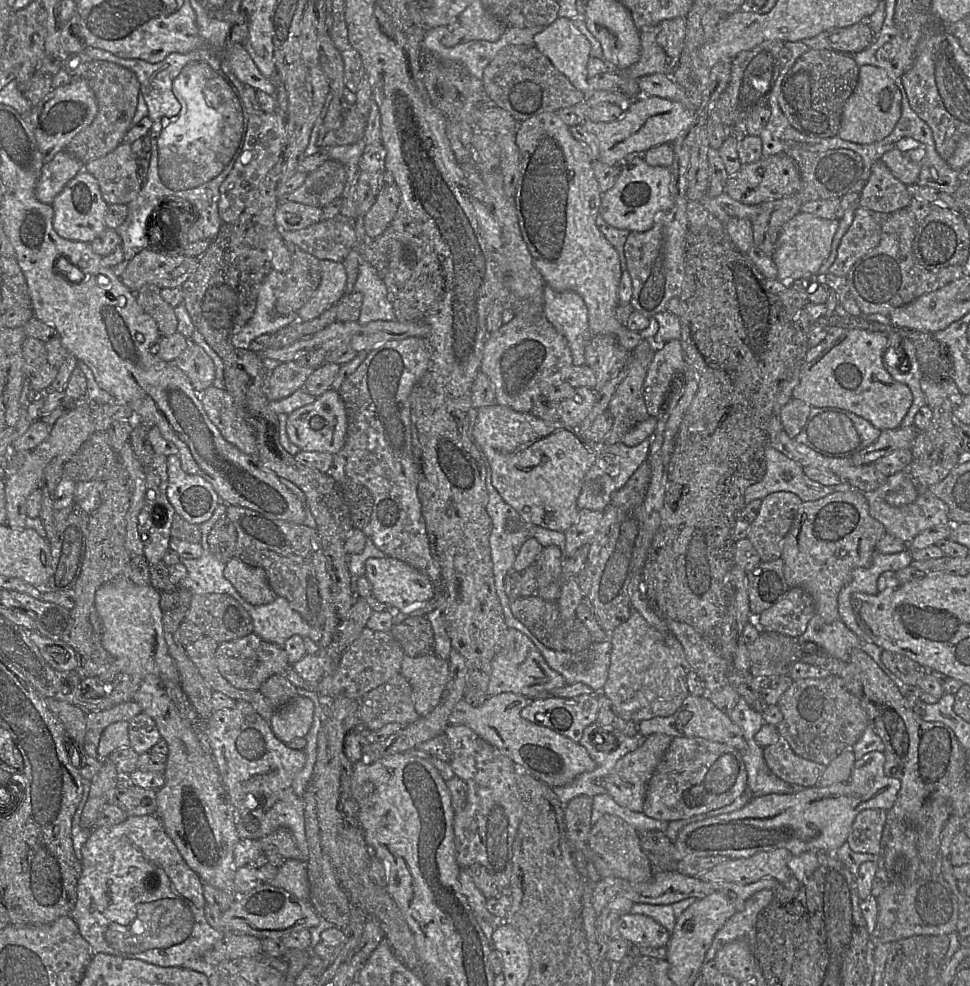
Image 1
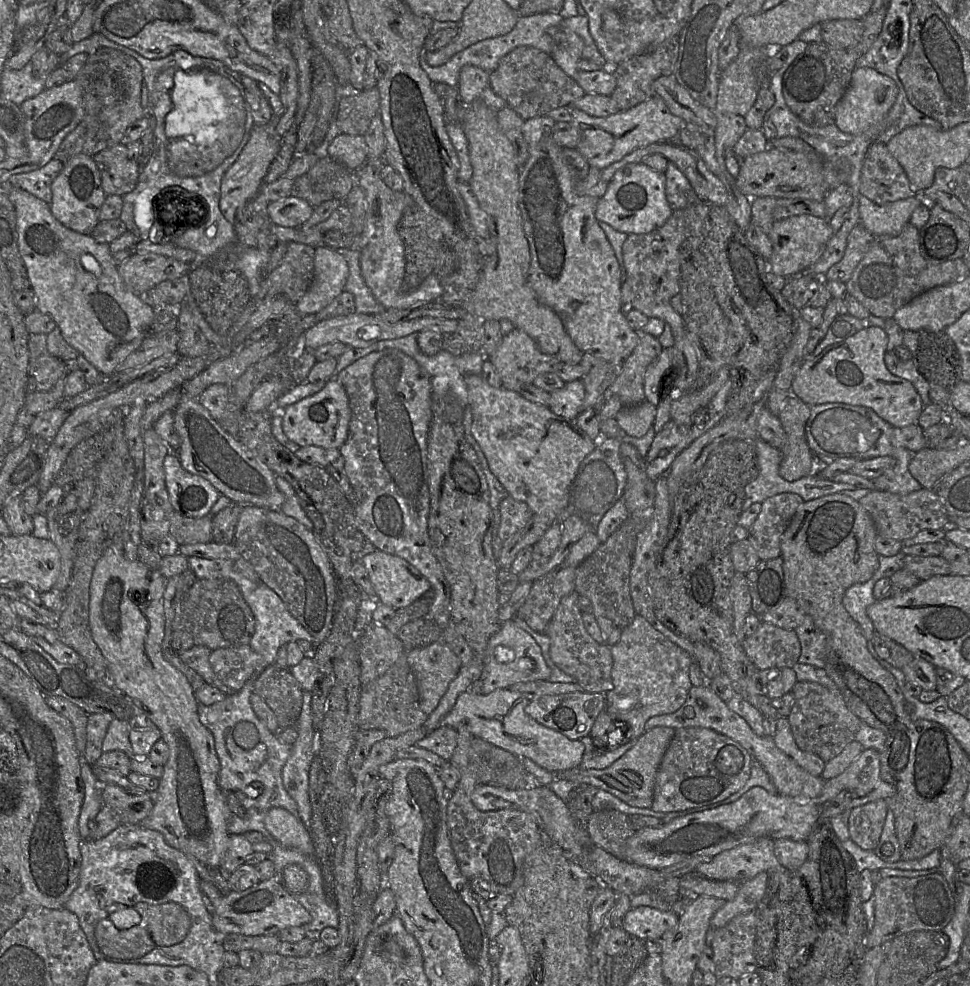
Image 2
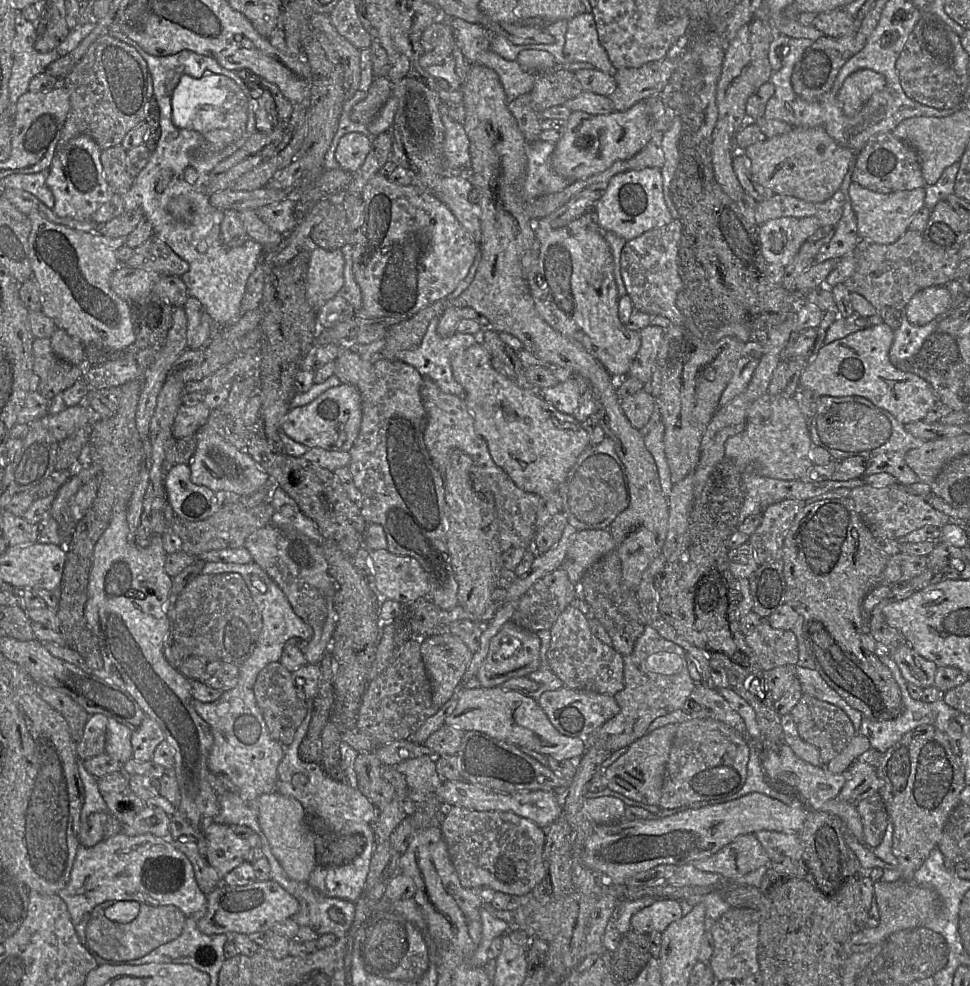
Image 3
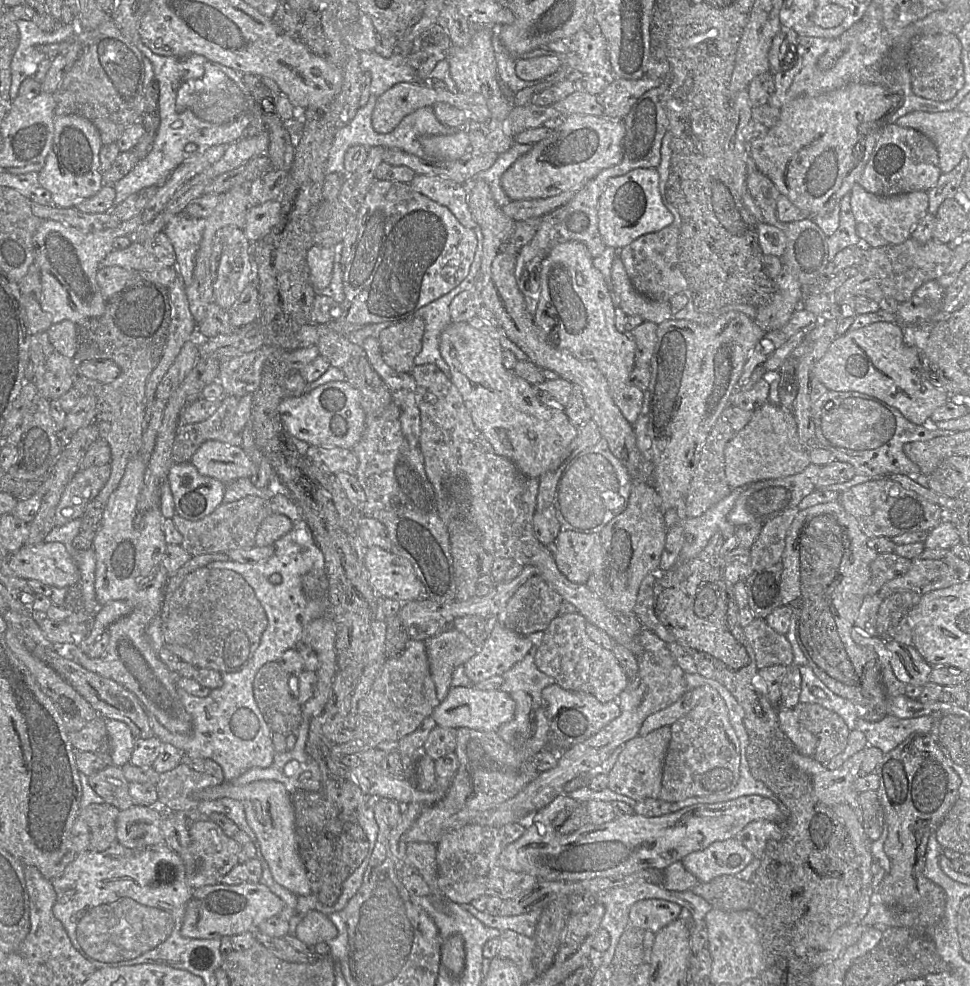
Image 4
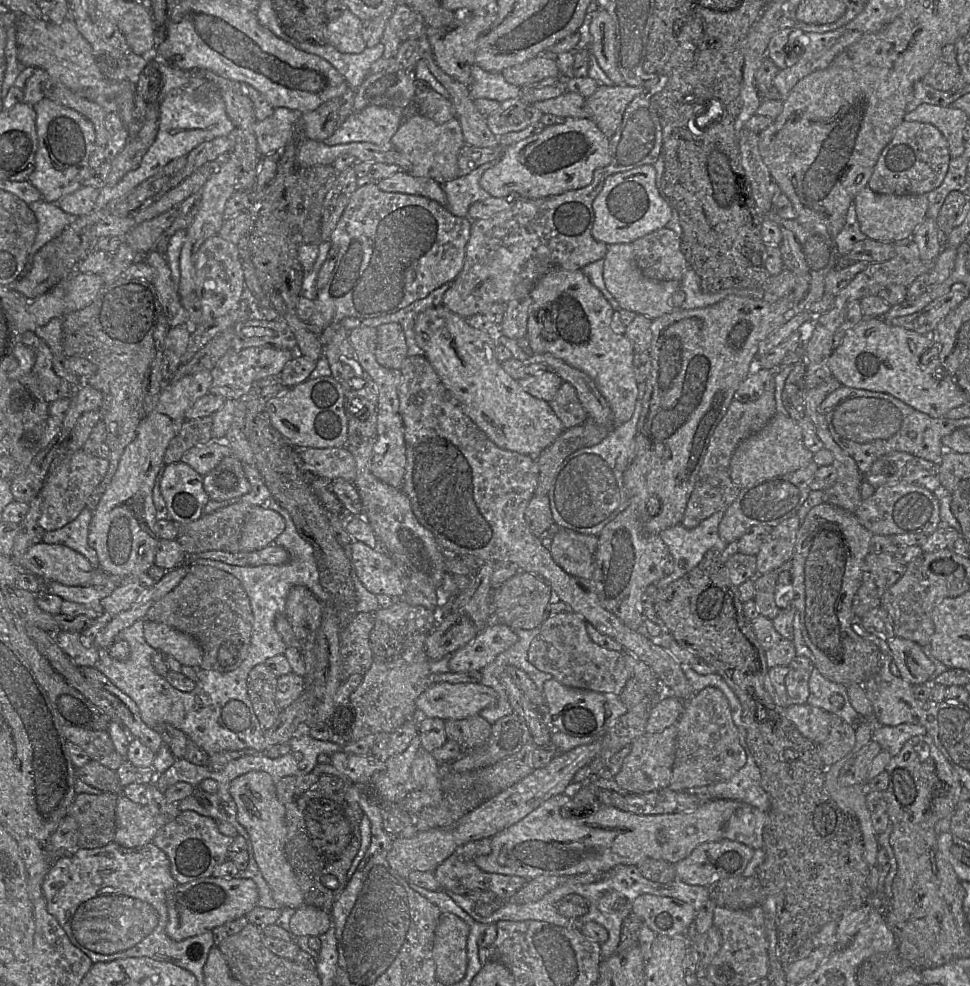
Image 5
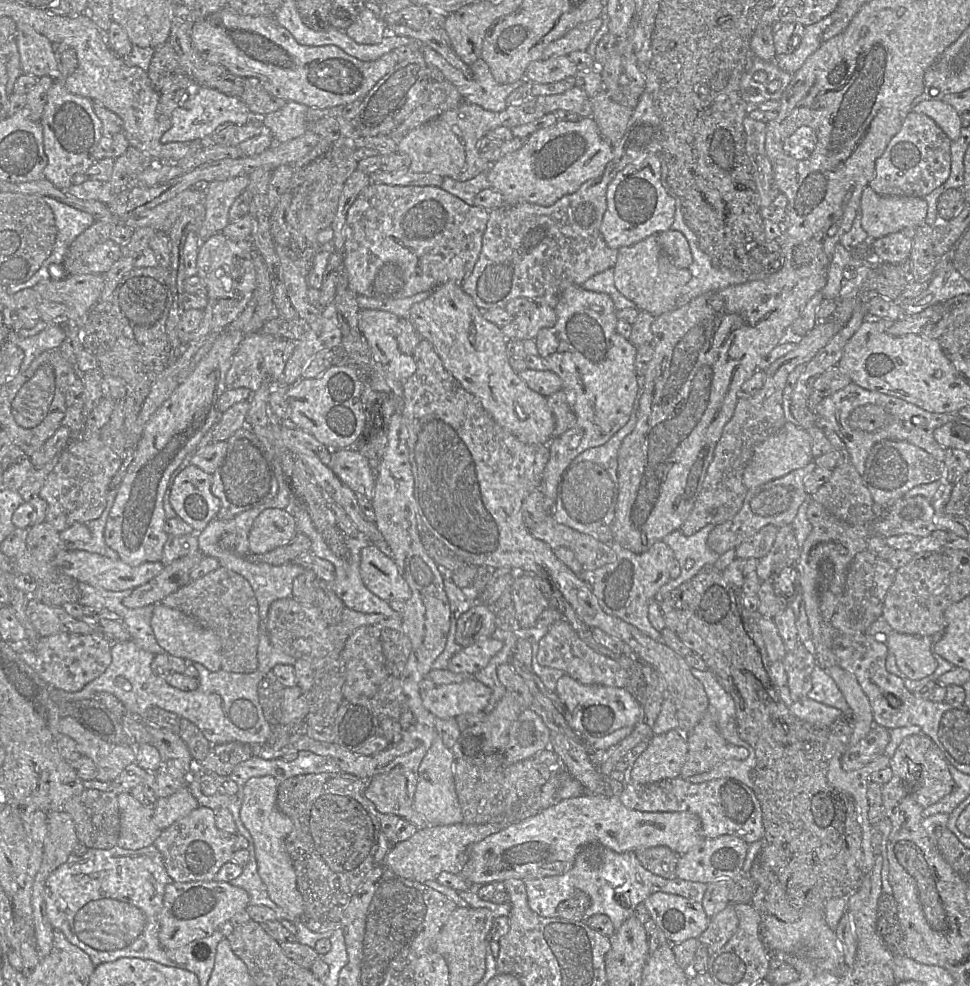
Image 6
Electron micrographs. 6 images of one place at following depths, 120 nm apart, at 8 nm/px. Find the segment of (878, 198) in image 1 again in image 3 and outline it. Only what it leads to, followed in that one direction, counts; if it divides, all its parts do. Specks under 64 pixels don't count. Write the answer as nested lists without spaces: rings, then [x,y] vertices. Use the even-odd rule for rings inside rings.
[[[892,132],[872,137],[862,150],[856,153],[852,180],[873,192],[884,194],[927,186],[916,152]]]

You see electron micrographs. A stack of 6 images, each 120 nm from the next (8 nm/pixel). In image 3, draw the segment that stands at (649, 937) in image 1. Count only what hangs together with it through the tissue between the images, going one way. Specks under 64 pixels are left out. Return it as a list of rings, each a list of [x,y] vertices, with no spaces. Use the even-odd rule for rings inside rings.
[[[657,899],[653,904],[636,912],[631,920],[631,930],[650,934],[664,932],[667,927],[683,917],[680,901],[675,899]]]

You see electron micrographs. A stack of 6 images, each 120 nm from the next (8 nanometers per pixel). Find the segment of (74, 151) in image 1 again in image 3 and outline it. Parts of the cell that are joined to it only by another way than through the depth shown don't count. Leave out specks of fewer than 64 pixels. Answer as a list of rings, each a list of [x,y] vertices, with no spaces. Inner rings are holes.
[[[104,34],[94,41],[84,56],[61,80],[68,93],[70,110],[66,117],[58,144],[63,144],[78,135],[92,138],[101,150],[121,144],[125,135],[145,121],[146,103],[153,96],[153,83],[147,63],[129,44]]]

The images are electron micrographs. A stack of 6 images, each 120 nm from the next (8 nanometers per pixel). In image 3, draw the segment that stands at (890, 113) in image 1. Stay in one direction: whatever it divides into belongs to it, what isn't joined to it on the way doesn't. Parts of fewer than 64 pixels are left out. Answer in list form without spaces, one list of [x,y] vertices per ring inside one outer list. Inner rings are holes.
[[[861,69],[851,74],[838,93],[838,100],[847,117],[857,115],[871,97],[884,89],[885,77],[871,69]]]

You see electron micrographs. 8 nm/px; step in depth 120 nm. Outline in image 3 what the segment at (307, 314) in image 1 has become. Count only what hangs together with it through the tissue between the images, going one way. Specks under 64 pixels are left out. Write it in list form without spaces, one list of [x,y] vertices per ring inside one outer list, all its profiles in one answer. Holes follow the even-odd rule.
[[[315,246],[310,255],[305,280],[306,300],[319,309],[335,297],[344,283],[344,257],[340,249],[325,250]]]

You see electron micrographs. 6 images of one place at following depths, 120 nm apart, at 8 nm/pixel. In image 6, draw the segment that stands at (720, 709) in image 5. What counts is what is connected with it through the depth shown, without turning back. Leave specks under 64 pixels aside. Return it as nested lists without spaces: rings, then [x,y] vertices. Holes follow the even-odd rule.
[[[708,709],[694,729],[685,735],[688,753],[680,772],[681,778],[708,772],[727,760],[748,757],[745,748],[728,743],[722,737]]]

